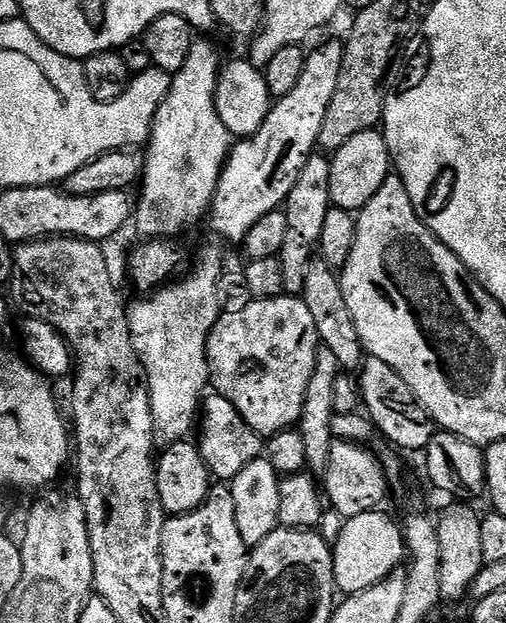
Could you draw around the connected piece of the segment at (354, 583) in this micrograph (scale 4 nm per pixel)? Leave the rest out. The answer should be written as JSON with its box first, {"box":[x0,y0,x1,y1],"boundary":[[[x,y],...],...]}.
{"box":[332,512,407,594],"boundary":[[[382,512],[365,513],[343,520],[340,535],[332,543],[334,583],[339,594],[368,591],[368,587],[376,587],[376,583],[392,575],[395,569],[403,564],[407,552],[401,524]]]}

